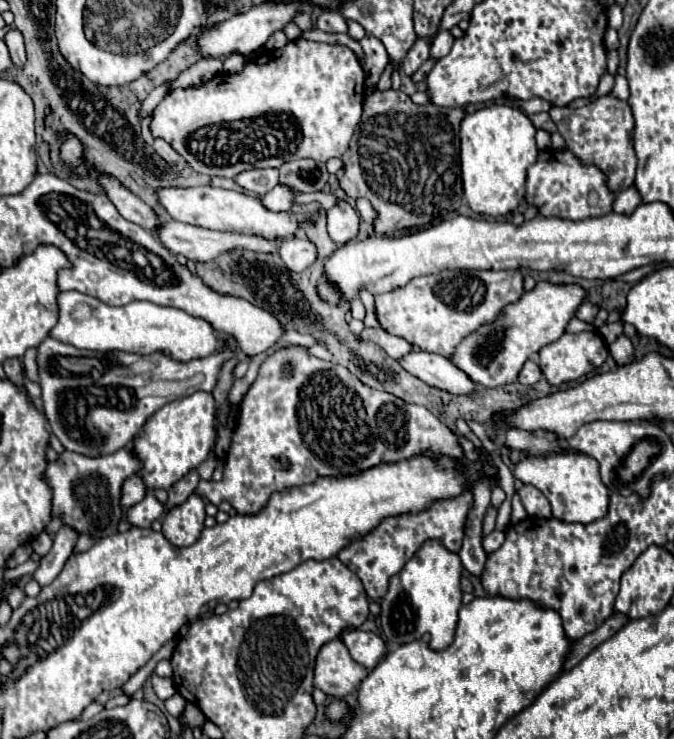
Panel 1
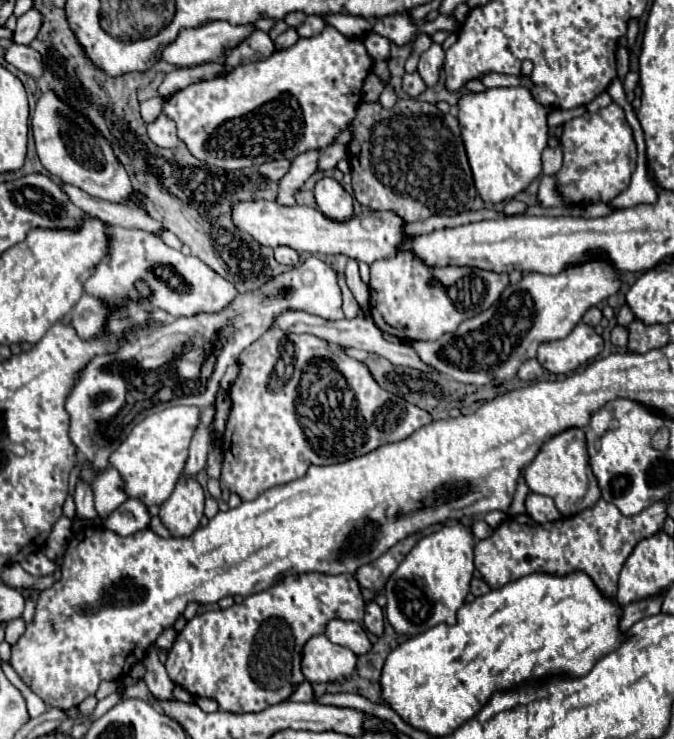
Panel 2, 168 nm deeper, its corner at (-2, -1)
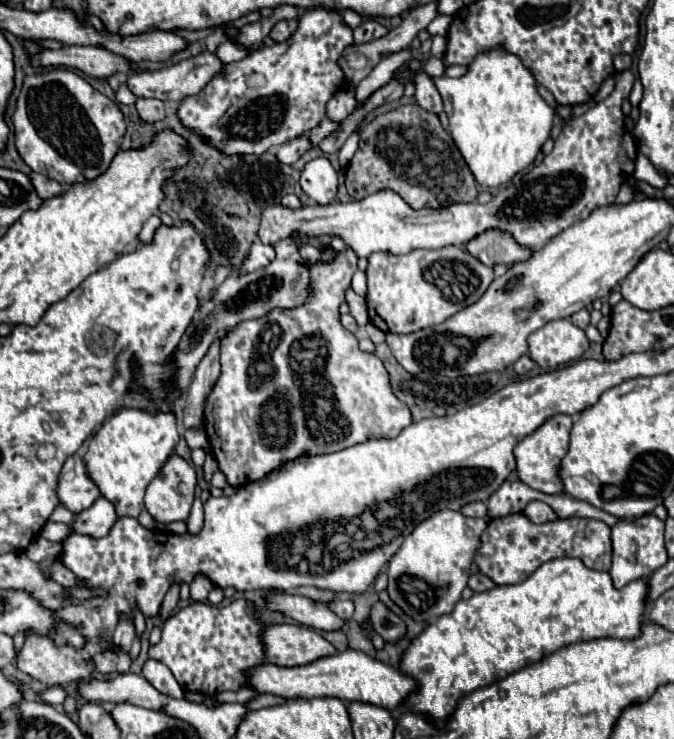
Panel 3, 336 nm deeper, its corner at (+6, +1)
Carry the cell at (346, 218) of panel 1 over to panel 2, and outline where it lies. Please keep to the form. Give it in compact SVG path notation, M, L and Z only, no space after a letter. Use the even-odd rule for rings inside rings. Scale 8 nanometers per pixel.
M331 176L321 178L313 188L317 208L333 220L349 220L353 216L353 198Z

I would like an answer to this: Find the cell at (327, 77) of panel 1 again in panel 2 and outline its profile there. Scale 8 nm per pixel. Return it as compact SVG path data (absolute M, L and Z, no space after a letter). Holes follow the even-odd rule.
M327 26L323 34L301 38L285 50L275 50L269 58L255 64L237 66L231 72L191 84L165 100L163 112L175 120L177 136L187 144L189 152L225 170L259 166L269 160L295 158L307 150L325 150L333 144L337 132L353 122L361 102L361 86L373 68L361 40L353 40Z

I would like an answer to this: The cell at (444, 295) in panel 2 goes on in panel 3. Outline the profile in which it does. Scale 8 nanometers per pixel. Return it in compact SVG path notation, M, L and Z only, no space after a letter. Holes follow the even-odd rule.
M459 246L437 250L413 250L403 256L375 252L367 264L367 308L371 322L383 332L411 334L441 324L455 312L475 304L489 288L495 274L491 268L467 256Z

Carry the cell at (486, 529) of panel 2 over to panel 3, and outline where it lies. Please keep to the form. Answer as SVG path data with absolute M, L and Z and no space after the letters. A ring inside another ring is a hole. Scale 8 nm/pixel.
M467 504L461 508L461 514L467 518L485 518L487 516L487 506L485 504Z

